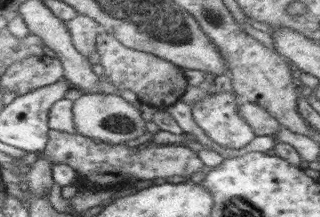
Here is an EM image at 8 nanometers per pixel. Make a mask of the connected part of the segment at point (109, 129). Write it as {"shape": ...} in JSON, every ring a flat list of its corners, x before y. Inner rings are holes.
{"shape":[[83,93,73,101,72,125,76,133,110,145,136,139,146,131,140,111,117,93]]}

